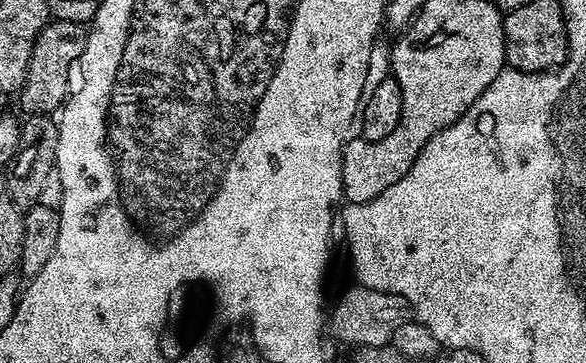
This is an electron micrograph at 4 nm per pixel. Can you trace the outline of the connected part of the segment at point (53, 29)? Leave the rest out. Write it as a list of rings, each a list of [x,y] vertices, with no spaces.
[[[52,20],[39,32],[31,50],[30,63],[27,66],[26,81],[19,92],[21,105],[29,115],[49,115],[66,102],[69,95],[67,87],[67,69],[69,61],[78,62],[83,55],[86,43],[86,30],[80,23]]]

